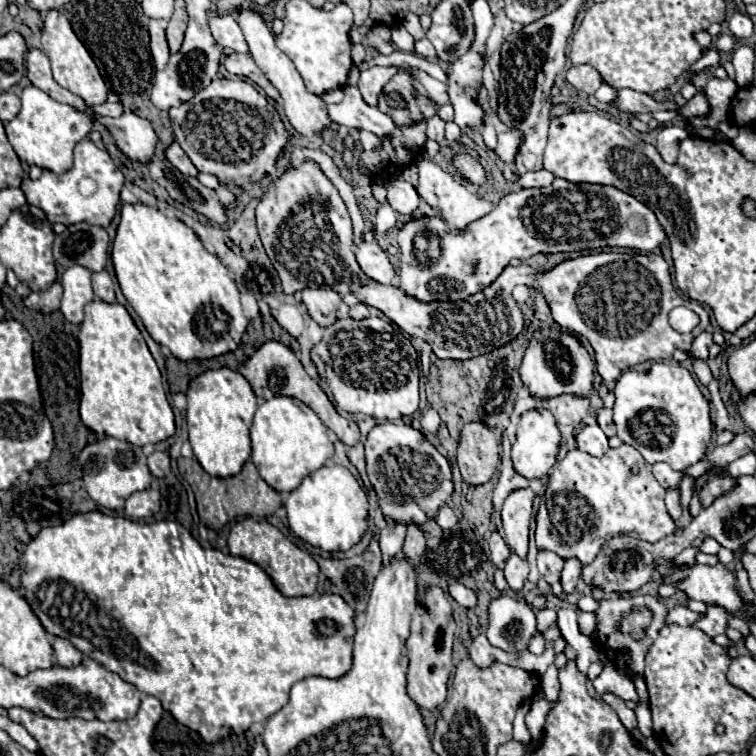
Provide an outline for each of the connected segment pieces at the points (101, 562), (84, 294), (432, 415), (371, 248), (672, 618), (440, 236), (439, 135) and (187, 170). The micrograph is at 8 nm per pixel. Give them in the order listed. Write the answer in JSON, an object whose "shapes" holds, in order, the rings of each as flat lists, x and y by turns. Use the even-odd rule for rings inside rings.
{"shapes":[[[88,511,84,515,76,513,62,525,42,527,38,531,38,535,26,545,24,553,20,555,20,571,22,597,28,601,34,615,40,619,42,627,50,635,70,641,86,657,98,661,108,671,118,673,124,681,136,685,146,695,160,699,162,707,170,711,178,723,198,731,206,743,216,743,230,735,240,735,248,731,248,727,256,721,264,723,270,715,274,715,286,705,290,687,296,681,302,681,312,675,338,679,352,667,352,637,356,633,356,627,352,621,354,611,350,605,344,603,344,599,340,599,338,595,284,597,256,563,244,557,226,555,218,549,204,549,180,523,138,523,126,517,108,517,102,511]],[[70,267,62,275,62,307,60,311,64,313,66,321,78,325,84,319,84,305,94,299,92,287,90,287,90,271,86,267]],[[428,409,422,413,422,427,424,427,424,433,438,433,438,427,440,427,440,415,434,411,434,409]],[[362,243,356,249,356,261,360,269,380,285,392,285,394,267,388,261,388,253,380,249,376,243]],[[678,605,678,607,674,607,674,609,670,609,670,611,668,611,668,615,666,615,666,623,694,625,694,623,696,623,700,617,702,617,702,615,698,615,698,613,694,613,694,611,690,611,688,607]],[[556,177,550,187,504,195,486,217,470,223,464,231,448,231,440,217,406,223,398,233,400,289,422,303,458,301,488,287,510,259,526,261,536,253,572,253,606,245,654,251,664,239,666,233,656,215,632,195,608,185,570,183],[418,237,426,239,422,247,416,245]],[[438,113,432,115,432,117,428,119,428,129,426,129,428,139,434,139,434,141,438,141,440,145,444,145,444,143,446,143,446,139,444,139,444,125,446,125,446,123,440,119]],[[174,141,170,147,168,147,168,151,166,151,166,157,168,157,168,161,180,171,180,173,184,173,184,175,190,175,190,177,196,177,198,175,198,171,196,171,196,167,192,167,192,161,188,159,188,155,184,155,184,151,182,151,182,147]]]}

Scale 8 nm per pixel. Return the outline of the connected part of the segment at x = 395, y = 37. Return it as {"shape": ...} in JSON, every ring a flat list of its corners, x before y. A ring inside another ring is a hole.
{"shape":[[396,25,391,29,391,42,400,51,414,52,415,39,408,33,403,25]]}

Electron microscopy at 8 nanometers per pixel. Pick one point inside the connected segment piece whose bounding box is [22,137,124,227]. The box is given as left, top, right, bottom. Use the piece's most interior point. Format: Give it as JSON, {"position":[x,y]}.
{"position":[90,192]}

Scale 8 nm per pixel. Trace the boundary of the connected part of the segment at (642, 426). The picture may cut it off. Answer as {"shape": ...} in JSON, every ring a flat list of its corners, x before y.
{"shape":[[679,362,652,363,648,371,624,371,616,381,614,395,614,425,618,437,640,451,648,463,664,461,672,469,682,471,704,459,714,429,710,405,692,379,692,373]]}

